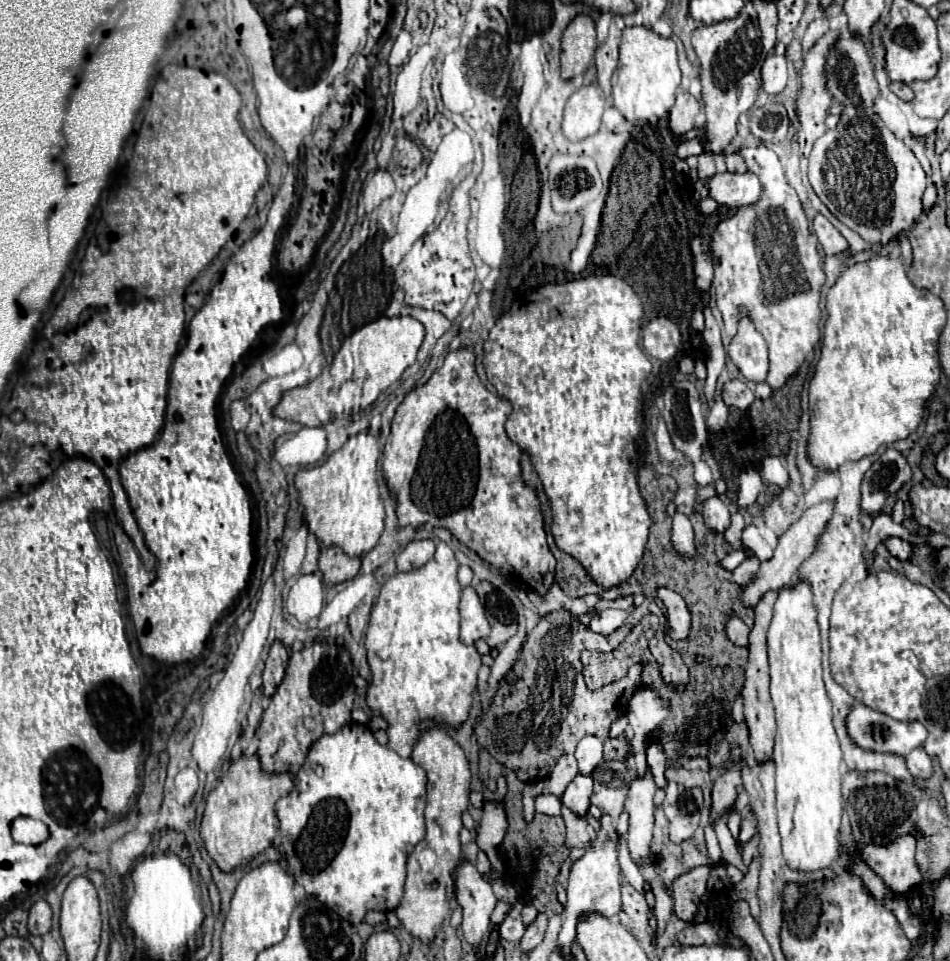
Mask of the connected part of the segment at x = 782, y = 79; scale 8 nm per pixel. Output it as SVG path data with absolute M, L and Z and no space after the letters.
M771 53L763 63L761 75L763 75L763 89L769 95L781 93L785 89L785 83L787 83L787 61L785 61L785 55Z

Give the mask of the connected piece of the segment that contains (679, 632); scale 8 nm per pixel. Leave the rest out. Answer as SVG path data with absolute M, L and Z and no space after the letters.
M659 587L657 589L657 597L665 603L667 607L667 623L669 623L669 637L675 639L675 641L681 641L681 639L687 639L689 637L689 631L691 631L691 613L685 605L685 599L667 589L667 587Z

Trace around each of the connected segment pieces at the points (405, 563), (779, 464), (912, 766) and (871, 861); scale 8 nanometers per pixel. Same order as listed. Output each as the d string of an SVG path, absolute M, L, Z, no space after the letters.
M413 539L399 555L397 555L397 569L411 571L425 565L435 553L433 539Z
M767 457L761 461L759 465L759 471L763 475L763 479L771 485L777 485L777 487L787 487L789 483L789 473L787 473L787 467L783 463L781 457Z
M921 747L907 755L907 767L917 779L929 779L933 775L933 759Z
M897 835L891 843L865 843L863 845L863 861L885 881L891 895L911 895L923 883L923 875L915 863L915 845L917 839L913 835Z

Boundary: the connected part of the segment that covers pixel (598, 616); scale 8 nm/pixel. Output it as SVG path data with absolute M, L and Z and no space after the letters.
M635 607L631 609L625 609L625 611L619 611L619 609L605 609L605 611L599 611L593 615L591 623L589 623L589 629L595 631L595 633L601 633L601 635L609 635L613 633L615 629L619 629L621 625L625 625L629 613L633 611Z

